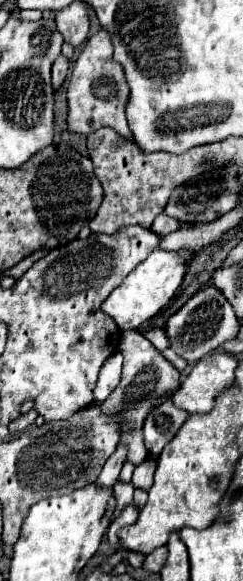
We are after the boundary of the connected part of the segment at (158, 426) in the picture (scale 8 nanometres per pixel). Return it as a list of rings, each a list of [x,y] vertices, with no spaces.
[[[167,399],[165,403],[161,403],[151,411],[151,415],[145,419],[145,425],[143,425],[143,443],[153,459],[175,437],[175,433],[181,429],[187,417],[189,413],[175,407],[171,399]]]

